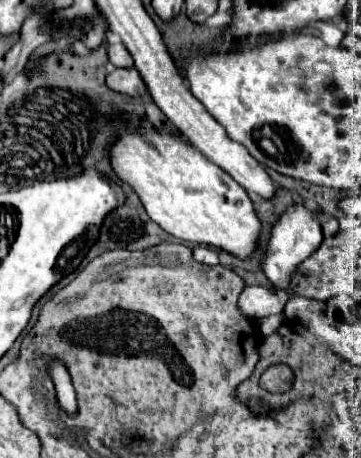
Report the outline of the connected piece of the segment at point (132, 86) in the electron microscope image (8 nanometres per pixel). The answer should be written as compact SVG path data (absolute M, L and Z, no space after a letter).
M133 67L131 69L115 69L113 73L109 73L107 75L107 87L117 91L117 93L129 95L129 97L139 97L147 91L143 77Z

